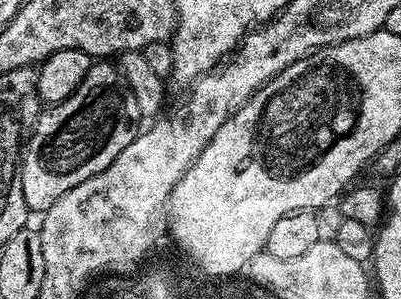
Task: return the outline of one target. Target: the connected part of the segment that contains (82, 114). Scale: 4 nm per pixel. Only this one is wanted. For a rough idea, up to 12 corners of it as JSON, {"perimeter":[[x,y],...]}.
{"perimeter":[[97,60],[37,119],[23,200],[43,212],[103,172],[142,116],[116,65]]}

